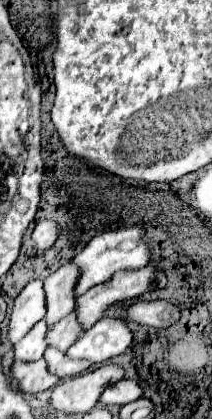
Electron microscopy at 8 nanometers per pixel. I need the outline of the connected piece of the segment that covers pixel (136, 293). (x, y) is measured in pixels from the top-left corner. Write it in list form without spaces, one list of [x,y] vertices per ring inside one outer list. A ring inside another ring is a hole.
[[[153,265],[129,271],[117,271],[107,283],[91,287],[85,295],[77,299],[77,319],[79,323],[89,329],[97,321],[101,321],[109,309],[117,307],[123,301],[139,299],[145,293],[157,289],[157,273],[159,269]]]

